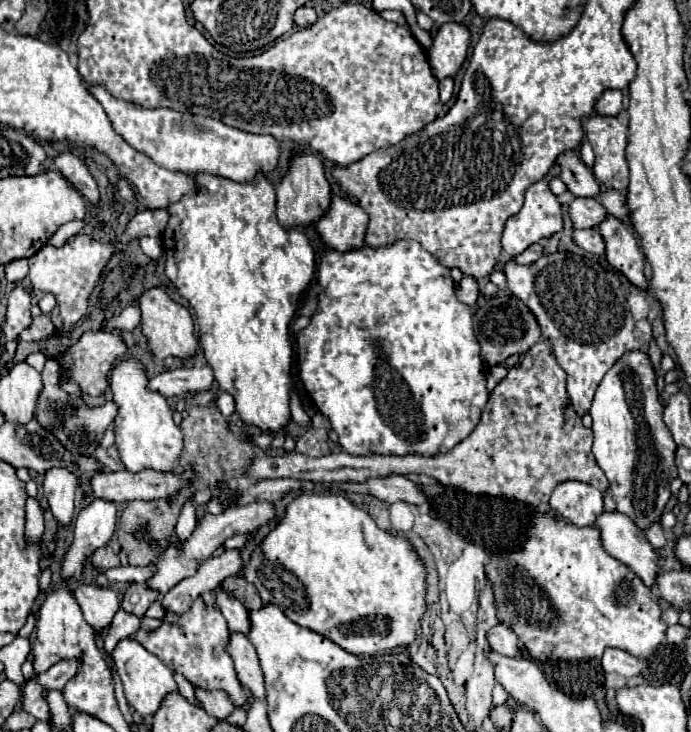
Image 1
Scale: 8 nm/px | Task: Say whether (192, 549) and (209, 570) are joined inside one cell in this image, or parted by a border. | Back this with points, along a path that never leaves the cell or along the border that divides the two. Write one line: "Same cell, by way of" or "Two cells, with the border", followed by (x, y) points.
Two cells, with the border (163, 595), (169, 592), (173, 586), (179, 584), (181, 580), (194, 576), (199, 566), (205, 560), (213, 557)

